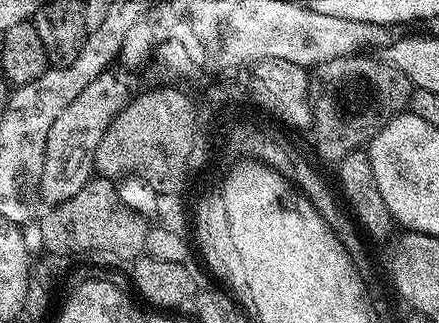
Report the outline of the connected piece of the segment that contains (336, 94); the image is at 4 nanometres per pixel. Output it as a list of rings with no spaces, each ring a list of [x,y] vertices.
[[[343,55],[319,64],[314,71],[314,98],[310,103],[310,115],[312,111],[313,119],[312,143],[316,146],[317,153],[332,165],[339,164],[340,159],[349,155],[351,151],[361,150],[371,143],[372,138],[388,124],[388,121],[395,119],[412,102],[412,82],[401,71],[387,61],[378,63],[374,59],[366,59],[364,55]]]

